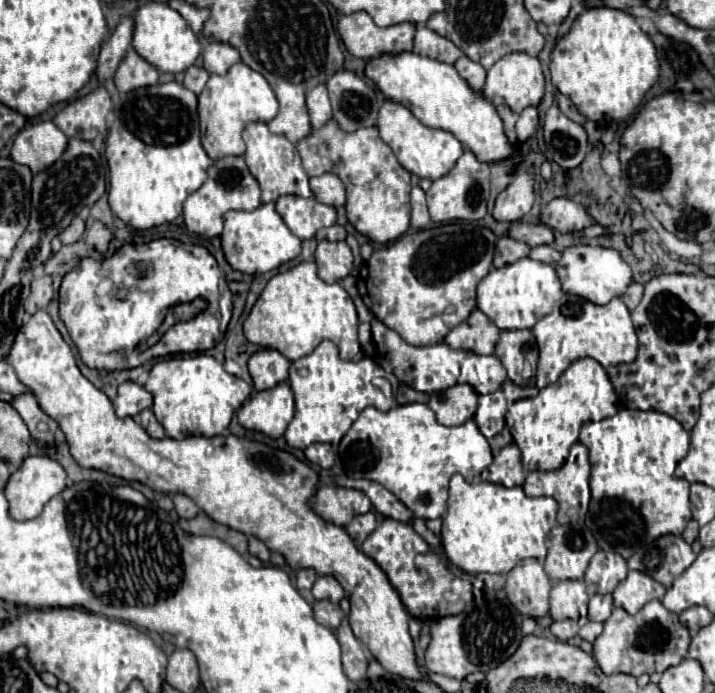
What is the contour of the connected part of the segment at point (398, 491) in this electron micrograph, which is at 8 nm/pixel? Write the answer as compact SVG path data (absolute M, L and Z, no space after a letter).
M423 403L399 405L391 411L377 411L375 407L367 407L361 411L359 419L351 425L345 437L339 443L339 459L343 465L343 473L353 479L369 479L381 483L385 489L395 493L413 513L421 519L437 519L447 511L447 491L449 479L455 473L461 473L465 481L481 481L481 471L489 467L493 461L491 447L487 439L481 435L477 423L473 419L465 421L457 427L445 427L435 421L433 411Z

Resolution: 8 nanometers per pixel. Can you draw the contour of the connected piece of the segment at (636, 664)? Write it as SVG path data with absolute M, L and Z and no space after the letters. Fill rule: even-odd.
M595 595L589 601L589 621L605 621L603 633L593 643L593 657L605 675L629 673L639 677L643 673L651 675L655 671L663 673L667 667L681 663L691 641L689 631L679 623L677 613L667 611L659 601L649 601L637 615L629 615L625 609L613 609L611 595Z

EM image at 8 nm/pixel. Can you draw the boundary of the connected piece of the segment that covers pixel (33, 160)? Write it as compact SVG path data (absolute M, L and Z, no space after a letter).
M35 121L17 133L11 147L11 159L39 173L65 153L67 141L67 135L53 121Z

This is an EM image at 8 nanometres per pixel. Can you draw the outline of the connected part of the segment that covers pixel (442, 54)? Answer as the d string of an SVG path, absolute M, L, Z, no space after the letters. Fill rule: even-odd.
M417 25L413 53L419 53L431 59L439 59L443 63L455 63L463 55L453 43L449 43L449 39L437 35L425 25Z

